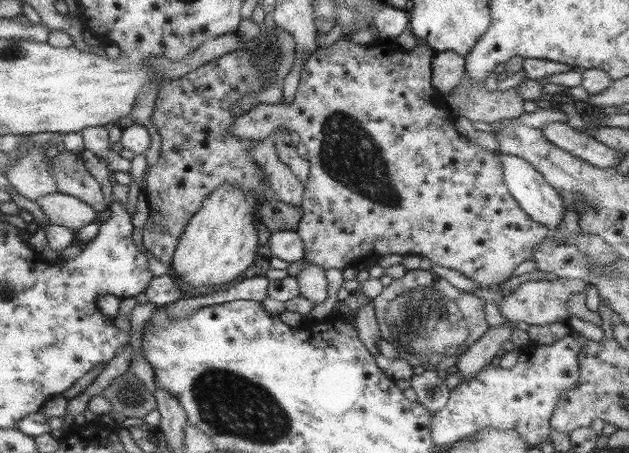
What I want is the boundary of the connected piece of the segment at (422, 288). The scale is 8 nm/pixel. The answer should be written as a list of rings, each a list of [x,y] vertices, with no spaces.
[[[430,270],[407,271],[403,278],[394,280],[391,284],[389,284],[389,286],[384,287],[382,292],[371,301],[374,306],[376,318],[378,319],[378,327],[381,331],[382,340],[390,342],[397,349],[397,352],[399,352],[400,358],[406,360],[411,366],[422,366],[425,370],[434,370],[436,372],[441,370],[444,371],[451,368],[451,366],[457,365],[459,357],[461,357],[462,354],[465,354],[470,349],[470,346],[473,345],[475,341],[478,341],[479,337],[482,337],[487,332],[487,329],[490,328],[487,321],[485,321],[485,313],[483,311],[485,306],[484,299],[477,297],[473,293],[468,293],[462,291],[461,289],[457,289],[457,287],[441,278],[441,276],[433,274]]]

